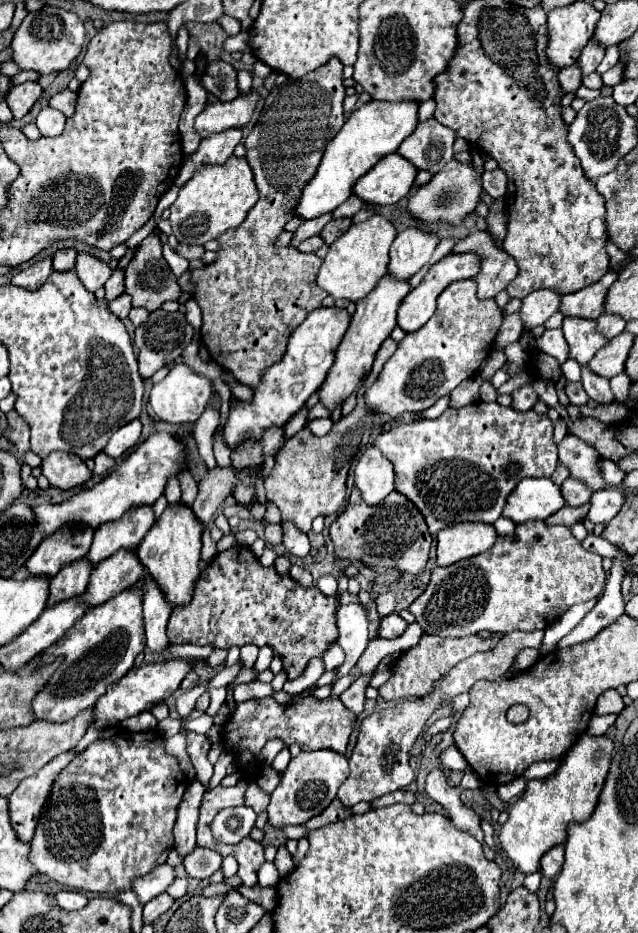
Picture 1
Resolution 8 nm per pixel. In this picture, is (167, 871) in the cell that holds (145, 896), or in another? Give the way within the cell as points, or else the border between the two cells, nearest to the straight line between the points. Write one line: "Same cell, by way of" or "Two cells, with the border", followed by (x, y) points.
Same cell, by way of (156, 885)

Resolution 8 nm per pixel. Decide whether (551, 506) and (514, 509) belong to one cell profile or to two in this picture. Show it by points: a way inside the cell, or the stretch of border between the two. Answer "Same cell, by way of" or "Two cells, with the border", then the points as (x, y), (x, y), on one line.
Same cell, by way of (523, 515)

